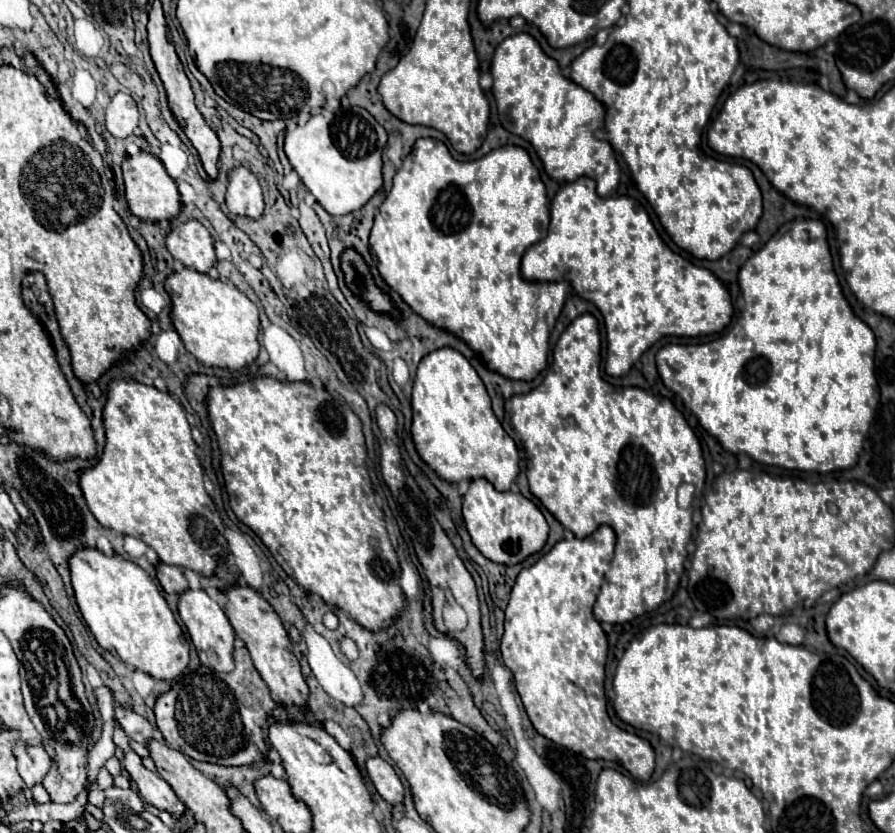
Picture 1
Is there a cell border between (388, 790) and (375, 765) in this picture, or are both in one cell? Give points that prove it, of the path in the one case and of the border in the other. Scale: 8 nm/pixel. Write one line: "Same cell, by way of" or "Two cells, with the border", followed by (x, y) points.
Same cell, by way of (379, 781)

